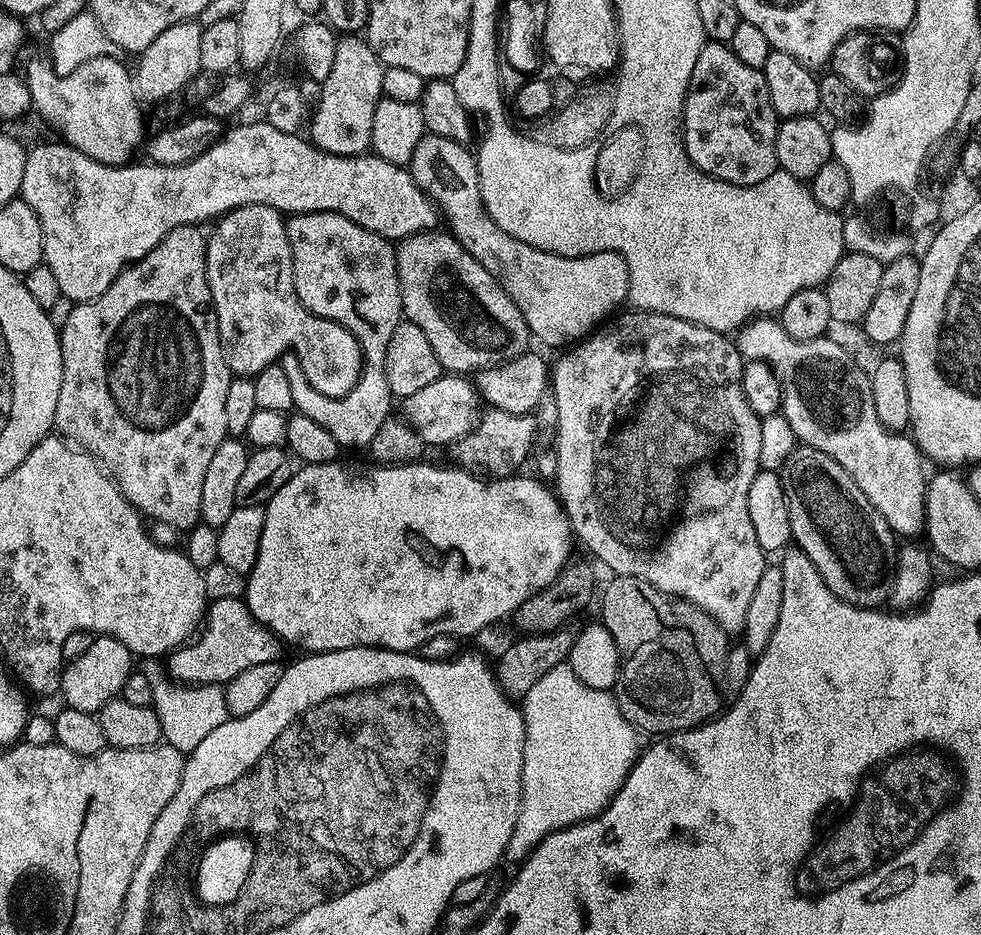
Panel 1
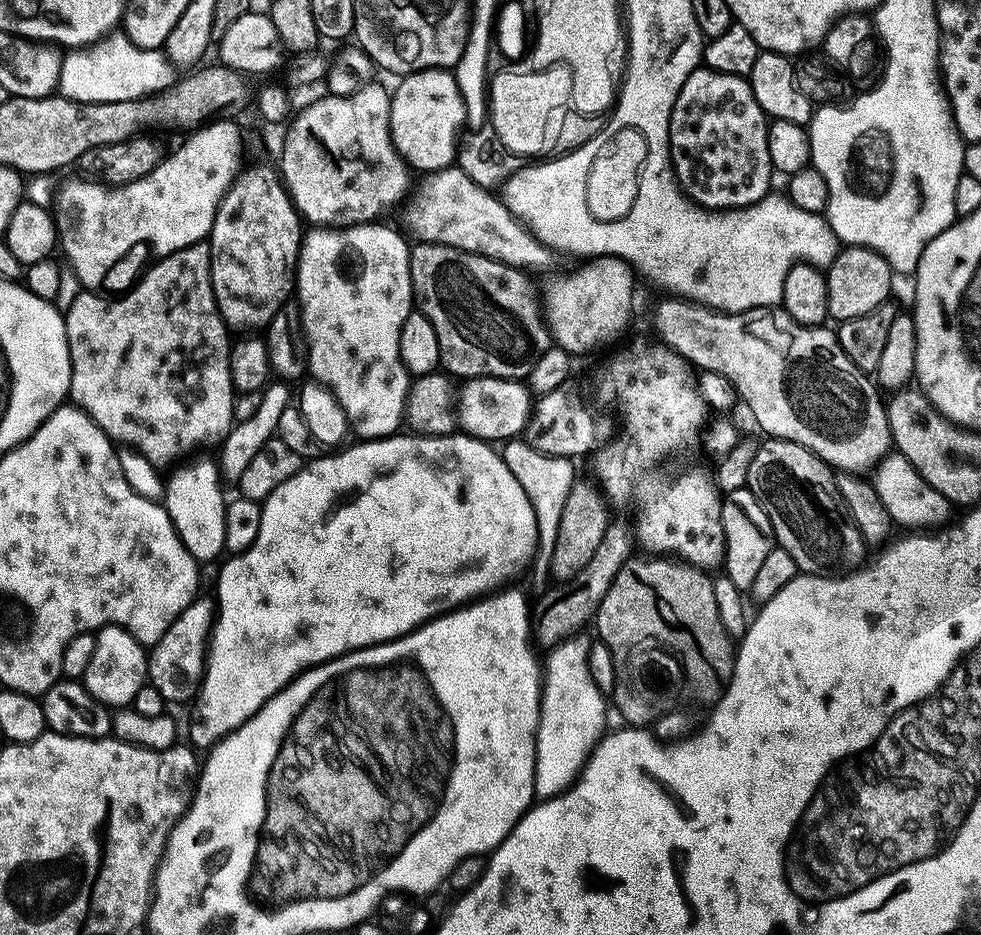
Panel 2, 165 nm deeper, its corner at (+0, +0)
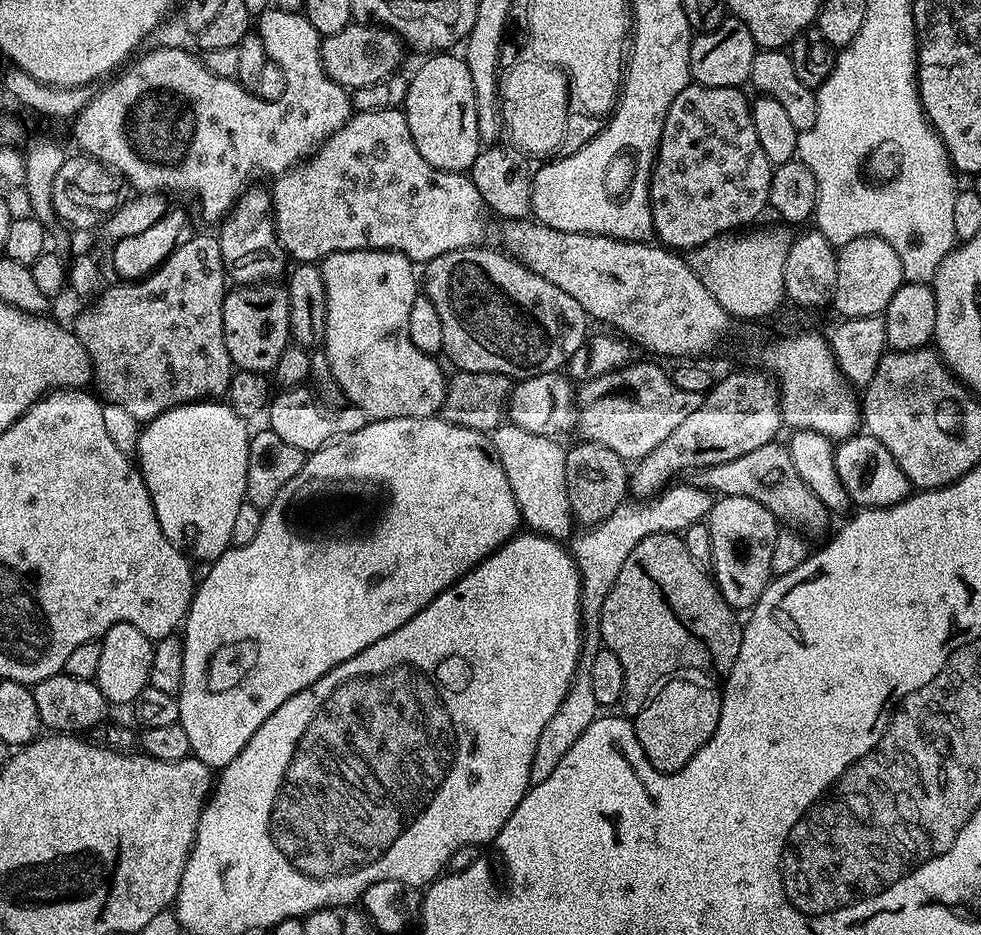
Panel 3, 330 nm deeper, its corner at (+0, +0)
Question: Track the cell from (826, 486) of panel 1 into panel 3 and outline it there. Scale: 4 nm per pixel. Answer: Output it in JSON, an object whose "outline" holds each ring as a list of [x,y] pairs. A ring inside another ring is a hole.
{"outline":[[[780,442],[758,446],[758,450],[752,450],[750,454],[744,454],[742,458],[734,458],[730,462],[722,462],[718,466],[695,469],[691,473],[690,483],[695,488],[705,488],[707,492],[713,493],[717,497],[745,496],[750,498],[754,502],[766,506],[766,510],[770,510],[770,514],[774,514],[781,525],[808,538],[820,536],[828,528],[828,519],[830,519],[828,507],[820,501],[818,494],[814,494],[814,490],[810,490],[810,486],[806,486],[806,482],[802,482],[802,478],[798,476],[798,470],[794,468],[794,462],[790,460],[787,447]]]}

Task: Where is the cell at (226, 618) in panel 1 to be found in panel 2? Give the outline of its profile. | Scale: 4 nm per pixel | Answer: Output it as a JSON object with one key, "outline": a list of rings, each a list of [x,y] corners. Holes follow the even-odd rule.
{"outline":[[[197,598],[190,606],[186,606],[186,610],[178,614],[170,630],[166,630],[166,634],[162,634],[162,638],[158,638],[158,642],[151,645],[148,652],[147,683],[152,684],[158,694],[162,694],[165,702],[188,700],[191,696],[193,699],[200,691],[212,626],[217,614],[213,601],[208,600]]]}

